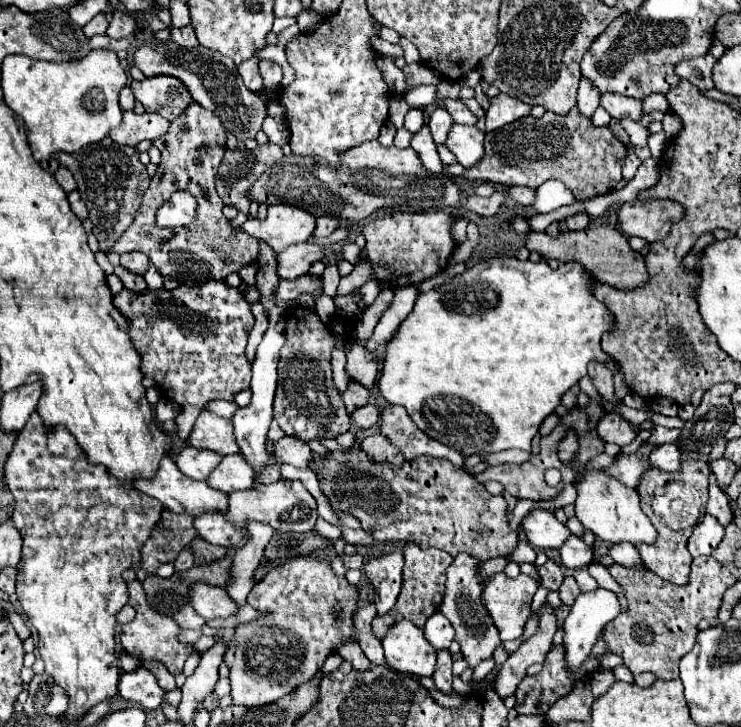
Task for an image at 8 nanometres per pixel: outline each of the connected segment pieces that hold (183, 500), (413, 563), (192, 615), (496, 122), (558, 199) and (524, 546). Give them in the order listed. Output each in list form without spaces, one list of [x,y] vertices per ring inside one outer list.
[[[165,456],[159,464],[159,470],[155,474],[153,480],[139,480],[133,484],[137,490],[157,498],[165,510],[171,510],[171,512],[185,512],[185,514],[191,514],[191,516],[197,516],[197,514],[203,514],[203,512],[217,512],[217,510],[227,510],[227,504],[229,504],[229,494],[225,494],[223,490],[213,490],[207,482],[197,482],[197,480],[191,480],[187,478],[185,474],[179,472],[179,468],[175,466],[175,462]]]
[[[407,542],[403,546],[403,554],[405,554],[405,568],[403,568],[403,588],[401,588],[401,594],[393,606],[393,610],[389,610],[389,614],[385,616],[377,616],[373,620],[373,632],[377,634],[377,638],[383,638],[387,628],[391,624],[383,624],[385,620],[401,620],[401,618],[407,618],[411,622],[415,622],[419,628],[425,628],[425,622],[431,614],[435,614],[441,606],[441,600],[443,600],[443,594],[445,594],[445,570],[447,566],[453,562],[453,556],[451,554],[445,554],[443,550],[421,550],[419,546],[413,546],[413,542]]]
[[[183,606],[173,618],[179,622],[179,626],[191,628],[191,630],[201,630],[201,626],[207,622],[207,620],[201,618],[191,606]]]
[[[497,94],[495,98],[491,98],[485,128],[487,128],[487,132],[497,130],[509,122],[515,122],[515,120],[527,116],[529,112],[531,112],[529,104],[525,104],[513,96],[507,96],[507,94]]]
[[[547,180],[545,184],[541,184],[535,190],[535,202],[531,208],[537,214],[545,214],[545,212],[553,212],[565,204],[571,204],[571,202],[575,202],[575,198],[561,180]]]
[[[519,540],[519,546],[517,546],[517,550],[511,554],[511,558],[515,560],[515,562],[535,562],[535,556],[537,556],[537,552],[529,546],[529,542],[525,542],[525,540]]]

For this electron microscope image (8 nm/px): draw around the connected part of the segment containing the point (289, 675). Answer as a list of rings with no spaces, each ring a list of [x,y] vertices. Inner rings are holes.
[[[295,558],[283,566],[271,568],[265,574],[265,578],[253,586],[247,602],[251,606],[255,606],[257,610],[271,612],[271,616],[237,626],[233,640],[227,644],[225,664],[231,670],[231,674],[229,674],[231,698],[233,698],[231,704],[259,708],[259,706],[277,702],[279,698],[289,694],[299,684],[309,682],[313,678],[313,674],[323,666],[325,658],[331,652],[335,652],[341,644],[345,644],[347,640],[355,640],[351,616],[357,608],[357,604],[355,604],[357,602],[357,586],[351,586],[345,578],[337,578],[325,560]],[[337,604],[343,608],[341,620],[333,618],[333,608]]]

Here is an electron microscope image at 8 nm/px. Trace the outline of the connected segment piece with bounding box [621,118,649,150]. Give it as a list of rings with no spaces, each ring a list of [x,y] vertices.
[[[629,118],[622,119],[621,126],[629,134],[629,138],[631,138],[631,150],[637,150],[637,148],[647,146],[647,136],[649,136],[649,130],[647,128],[643,128],[639,122],[633,122]]]

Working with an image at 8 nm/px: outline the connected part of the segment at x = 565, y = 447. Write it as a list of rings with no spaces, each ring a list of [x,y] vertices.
[[[569,430],[565,440],[559,444],[559,458],[561,458],[561,462],[567,464],[573,458],[575,452],[577,452],[577,436]]]

